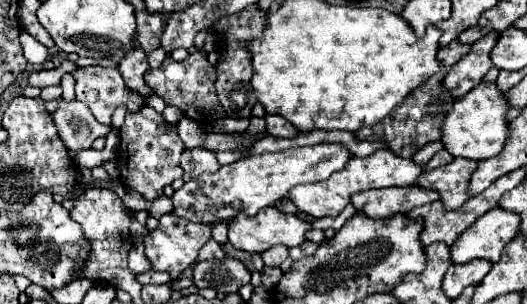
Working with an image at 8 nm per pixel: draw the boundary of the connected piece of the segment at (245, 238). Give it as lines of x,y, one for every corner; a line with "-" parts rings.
274,206
272,208
264,208
260,210
260,214
256,216
248,216
248,214
238,214
230,224
228,224
228,242
236,248
236,250
244,250
250,254
256,252
264,252
276,244
284,244
288,248
292,246
300,246
306,238
306,230
310,228
308,222
296,218
294,214
282,214
278,212

